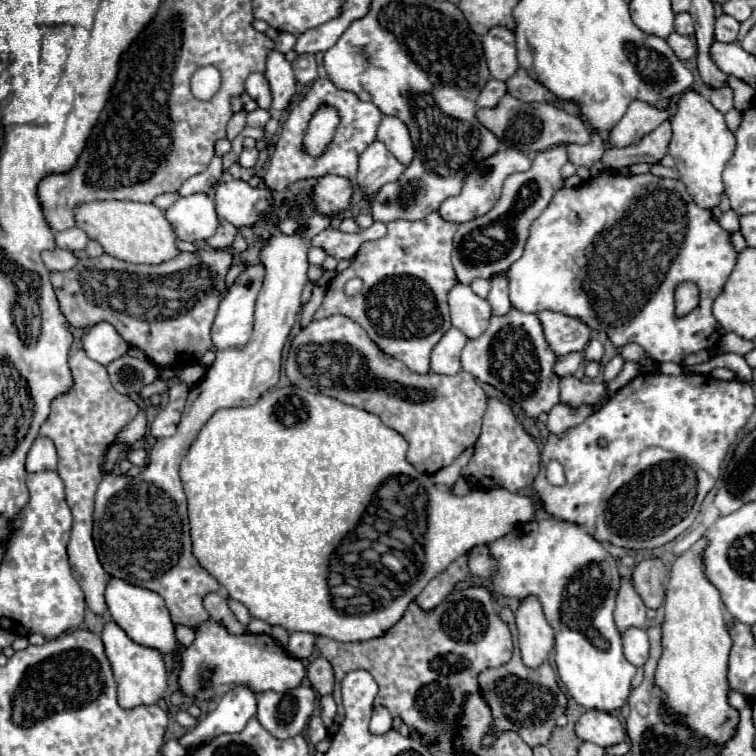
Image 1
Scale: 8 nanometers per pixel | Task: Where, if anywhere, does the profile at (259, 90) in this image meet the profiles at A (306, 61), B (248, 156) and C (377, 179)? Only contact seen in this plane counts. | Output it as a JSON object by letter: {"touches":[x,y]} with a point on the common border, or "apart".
{"A":"apart","B":"apart","C":"apart"}

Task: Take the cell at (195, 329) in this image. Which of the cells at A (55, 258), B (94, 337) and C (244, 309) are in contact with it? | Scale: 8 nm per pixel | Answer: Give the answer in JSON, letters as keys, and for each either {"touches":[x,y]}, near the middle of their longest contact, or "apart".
{"A":{"touches":[66,270]},"B":{"touches":[113,328]},"C":{"touches":[214,318]}}

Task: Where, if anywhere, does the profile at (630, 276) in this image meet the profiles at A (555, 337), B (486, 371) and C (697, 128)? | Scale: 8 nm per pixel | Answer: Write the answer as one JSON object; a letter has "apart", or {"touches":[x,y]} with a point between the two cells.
{"A":{"touches":[569,316]},"B":{"touches":[523,312]},"C":{"touches":[691,196]}}

